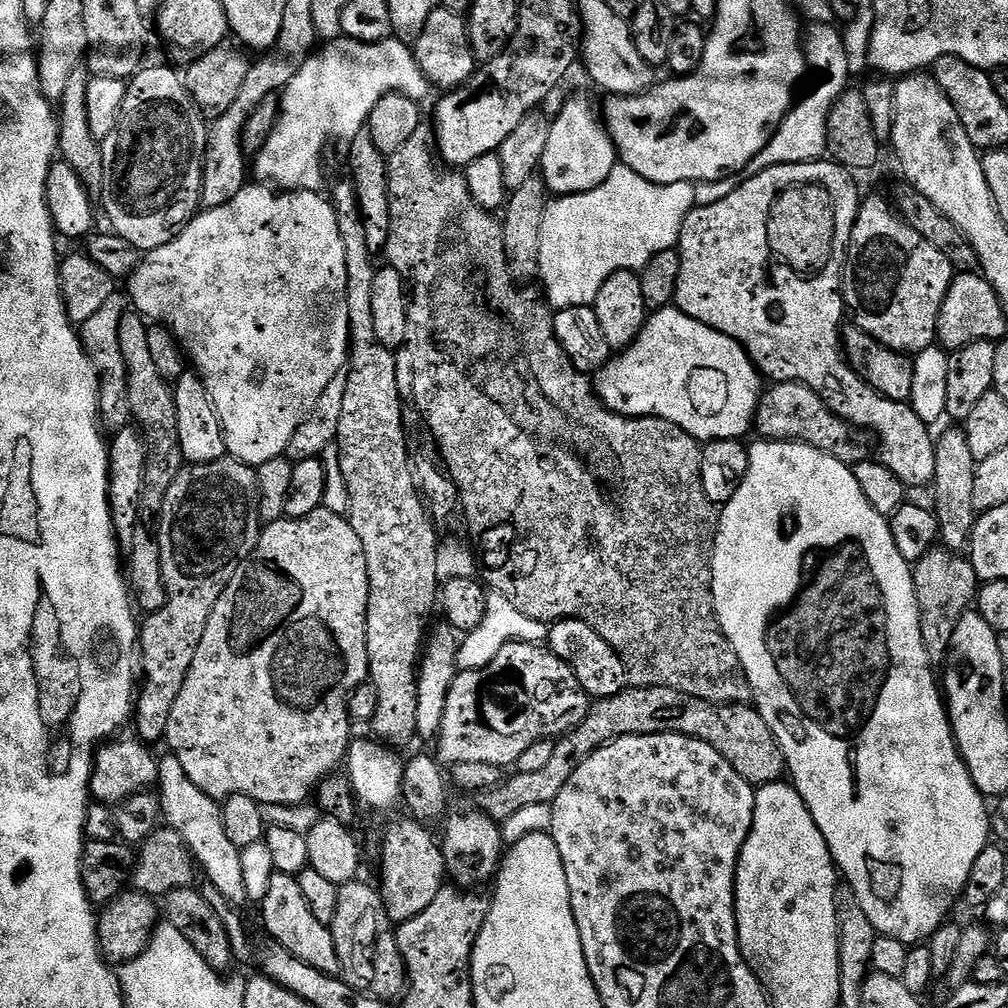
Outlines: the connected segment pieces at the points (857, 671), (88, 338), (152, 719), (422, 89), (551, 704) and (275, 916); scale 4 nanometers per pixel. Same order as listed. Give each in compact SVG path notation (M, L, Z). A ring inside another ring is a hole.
M759 442L760 444L751 445L748 448L748 469L746 478L742 486L738 486L738 494L730 498L728 504L723 505L722 511L718 516L718 527L716 530L716 542L712 549L712 601L716 607L716 616L720 619L720 631L730 642L734 654L738 654L742 670L752 687L752 700L757 712L762 714L766 726L776 735L776 741L780 744L780 749L784 755L787 775L791 783L798 790L798 794L803 798L805 806L810 810L818 830L822 830L822 838L826 838L826 846L832 855L832 861L836 863L839 875L843 883L851 888L852 893L858 898L862 910L866 910L866 918L874 922L874 930L882 936L898 938L898 942L909 946L919 945L921 942L927 942L932 939L932 935L949 919L948 916L955 906L956 900L961 899L966 878L970 878L970 869L974 866L974 861L978 859L978 854L987 848L990 843L989 817L986 797L974 786L970 774L964 765L964 759L960 757L960 752L956 748L956 740L952 737L952 724L948 720L948 710L946 701L942 695L941 685L938 683L938 676L934 671L934 665L926 654L926 646L922 642L922 626L920 625L920 607L918 598L914 590L912 581L912 568L898 554L898 546L894 546L894 534L892 525L870 502L866 502L866 494L862 494L862 486L858 486L858 478L855 471L849 465L838 462L838 458L830 458L830 454L822 454L822 450L814 450L805 444L794 444L791 442Z
M113 291L110 298L86 322L79 325L78 335L80 345L96 368L96 377L100 383L98 394L98 420L109 433L115 434L129 427L133 423L130 410L130 390L128 389L128 371L126 360L122 358L122 346L118 346L118 326L122 322L125 312L129 311L130 301L123 291Z
M227 454L214 462L188 464L180 469L178 478L170 482L170 490L166 490L158 519L166 606L157 612L147 613L139 625L138 664L142 669L142 683L134 700L134 732L149 746L155 745L155 740L163 741L167 737L170 710L174 710L174 702L178 702L178 694L182 694L190 662L194 662L194 654L198 654L198 642L202 642L202 634L206 634L206 622L210 622L210 614L214 614L214 606L218 606L222 590L226 590L230 578L234 578L234 570L240 561L248 558L260 541L262 521L258 510L256 468Z
M341 38L327 41L327 43L323 45L324 49L321 47L315 54L309 56L307 62L302 66L302 70L298 70L298 74L294 74L294 78L290 78L290 82L284 87L284 91L280 96L280 115L276 118L276 125L272 127L272 133L268 135L263 146L254 153L255 179L263 182L265 185L286 192L320 192L324 184L324 151L327 150L328 143L330 143L331 140L347 142L356 137L359 132L365 131L368 119L370 118L370 110L374 110L374 106L378 106L378 102L382 102L382 98L386 98L386 94L394 94L397 92L398 94L406 94L406 98L410 98L411 100L417 102L423 101L423 96L426 95L427 92L430 92L428 79L426 78L426 74L422 74L413 49L409 47L409 45L407 48L403 42L405 43L405 41L400 38L389 38L371 44L370 42L358 42L357 40Z
M513 642L502 646L502 650L498 650L496 657L484 668L470 668L457 671L454 682L450 686L450 694L446 694L446 708L442 710L440 730L434 737L434 743L436 743L434 752L448 766L458 762L490 762L490 766L498 766L501 770L504 770L507 769L507 764L508 767L515 765L516 760L522 758L522 754L526 754L526 750L530 746L547 741L549 738L559 738L572 728L577 728L582 722L582 718L586 718L589 707L590 697L588 691L580 685L574 670L570 670L570 666L566 666L566 662L562 662L551 650L540 644Z
M276 872L274 878L270 878L270 890L264 900L259 901L258 908L261 918L264 919L267 935L273 942L286 946L286 950L290 950L290 954L298 958L298 962L306 962L306 966L314 966L314 970L322 974L341 975L342 969L338 962L338 950L334 946L332 929L314 918L310 905L298 887L296 877Z

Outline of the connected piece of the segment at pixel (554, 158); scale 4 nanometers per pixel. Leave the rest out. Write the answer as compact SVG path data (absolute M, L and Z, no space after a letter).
M568 100L564 104L564 109L557 114L556 120L551 121L549 138L546 141L545 153L542 154L539 164L539 175L542 177L544 187L548 189L553 197L573 196L594 190L610 178L610 174L618 167L618 157L616 148L612 145L612 140L608 136L608 130L598 119L598 112L592 109L592 104L588 100Z

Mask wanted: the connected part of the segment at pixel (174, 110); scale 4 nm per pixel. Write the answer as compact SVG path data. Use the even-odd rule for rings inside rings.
M141 67L135 76L131 77L128 89L126 90L126 98L122 102L122 106L118 110L117 121L114 122L114 128L110 130L110 134L102 141L100 149L102 150L102 170L104 171L104 183L98 189L98 196L104 199L104 208L102 204L102 212L108 215L108 220L112 223L111 231L115 235L120 236L126 242L130 242L130 246L139 248L141 253L147 254L153 252L158 246L166 246L166 242L170 242L180 231L186 227L189 220L197 215L198 209L201 207L200 190L202 188L202 166L204 165L204 151L206 150L206 138L208 137L208 124L199 108L192 101L187 90L184 88L184 81L181 73L175 67L172 68L148 68Z

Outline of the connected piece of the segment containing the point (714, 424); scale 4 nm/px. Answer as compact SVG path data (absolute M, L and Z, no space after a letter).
M675 306L660 308L658 311L651 313L648 319L644 321L642 330L635 342L629 348L623 349L619 354L613 355L608 363L594 376L596 394L604 404L604 407L609 408L610 411L617 412L623 416L657 416L682 430L686 430L686 434L690 434L695 440L701 442L709 440L740 440L744 438L748 431L751 433L756 419L756 407L760 405L760 397L762 395L760 383L762 383L760 373L757 372L755 364L752 363L752 359L748 356L748 352L739 342L718 330L714 330L710 326L706 326L700 320L690 318Z

